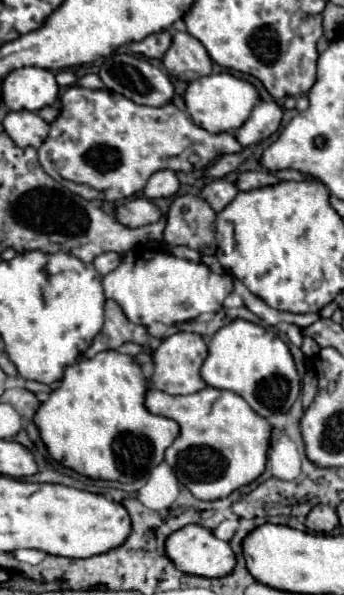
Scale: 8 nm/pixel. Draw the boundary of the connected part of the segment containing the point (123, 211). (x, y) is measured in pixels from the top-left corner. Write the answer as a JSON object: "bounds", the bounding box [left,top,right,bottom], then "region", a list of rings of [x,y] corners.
{"bounds":[117,198,163,228],"region":[[[133,198],[117,208],[117,220],[129,228],[157,222],[161,216],[163,212],[159,210],[159,206],[155,206],[147,198]]]}

